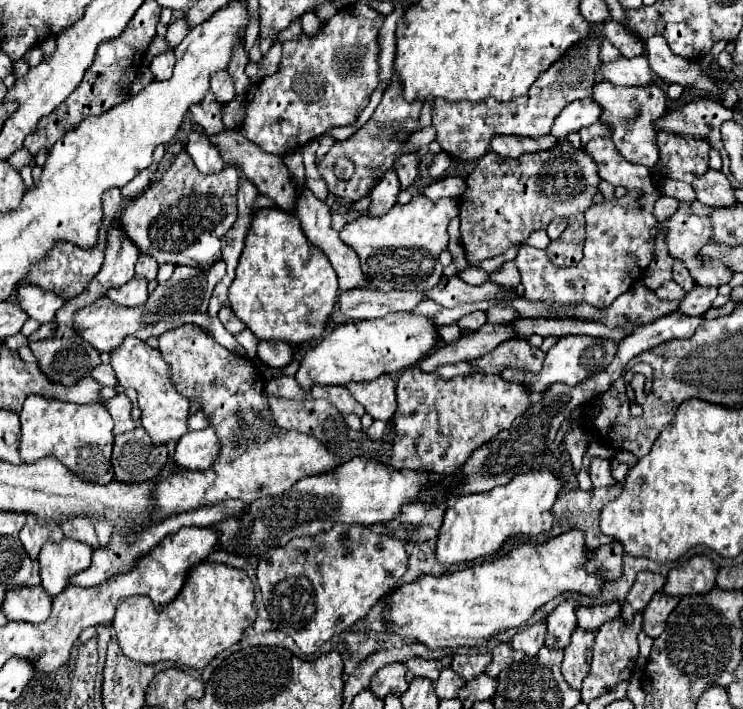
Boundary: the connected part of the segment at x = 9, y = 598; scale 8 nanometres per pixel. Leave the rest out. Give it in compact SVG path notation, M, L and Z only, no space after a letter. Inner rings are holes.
M20 587L6 593L2 613L8 621L42 623L50 615L52 599L40 587Z

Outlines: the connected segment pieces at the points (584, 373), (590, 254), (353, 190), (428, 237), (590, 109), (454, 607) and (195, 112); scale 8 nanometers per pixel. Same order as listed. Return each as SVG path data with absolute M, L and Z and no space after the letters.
M572 335L572 337L562 337L548 353L544 359L544 367L540 373L526 375L526 387L530 391L544 391L552 383L564 383L564 385L578 385L580 381L592 377L592 373L600 373L606 369L616 353L616 343L612 339L602 339L602 337L590 337L590 335Z
M594 137L584 145L584 149L596 161L598 175L612 185L624 185L628 193L612 203L598 203L586 209L584 259L578 265L554 267L544 251L530 245L518 247L514 263L522 275L524 297L532 301L542 299L566 305L586 301L602 309L608 307L620 293L626 293L636 281L640 281L644 277L646 267L654 259L652 231L658 223L652 215L652 207L662 193L652 183L652 171L644 165L636 165L620 157L620 151L616 149L616 145L612 145L610 137Z
M392 81L392 85L384 91L382 95L382 101L380 105L376 107L374 115L370 117L370 121L366 125L362 125L350 139L344 141L344 151L346 155L350 155L352 151L352 145L356 143L358 147L358 156L354 156L353 163L355 167L354 175L348 179L348 181L340 181L336 175L334 175L334 165L332 161L328 161L328 153L323 157L322 161L316 163L316 167L323 177L325 182L329 184L330 193L334 195L342 195L346 199L354 199L358 201L360 197L368 195L374 179L382 173L386 173L394 161L406 153L402 151L402 143L408 139L410 133L418 131L418 117L420 117L420 109L422 109L422 103L420 105L412 105L408 101L404 101L404 97L400 97L400 81Z
M424 195L412 197L406 205L394 205L386 215L360 215L344 225L340 239L360 257L362 273L374 289L432 289L440 279L444 267L438 255L448 245L446 227L458 215L458 199L426 201Z
M578 99L572 101L554 121L550 135L556 139L564 139L570 133L582 129L582 127L590 127L592 123L596 123L600 117L600 107L592 101L592 99Z
M570 529L542 545L534 543L518 543L510 549L510 553L490 561L490 563L474 563L462 571L454 571L442 577L422 575L418 581L410 585L402 585L390 597L388 621L392 623L392 631L406 639L420 641L430 649L436 647L482 647L494 635L524 625L536 609L552 601L562 593L580 593L586 597L600 597L604 579L598 573L588 573L586 563L590 561L590 551L584 543L584 533L580 529Z
M208 93L208 97L200 105L192 105L190 113L192 113L192 119L200 127L204 127L206 133L218 133L218 131L224 129L222 117L220 117L220 109L222 109L222 105L214 101L212 93Z

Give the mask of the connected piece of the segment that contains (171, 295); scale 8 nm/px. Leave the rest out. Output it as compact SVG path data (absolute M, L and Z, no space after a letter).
M218 261L216 265L212 265L212 269L204 271L200 277L200 283L190 283L190 269L188 267L176 267L174 275L160 283L154 293L148 295L148 301L144 303L144 307L136 307L136 309L124 309L118 305L112 305L106 297L102 297L100 301L96 301L96 305L90 305L88 309L82 309L80 315L76 315L76 329L80 329L80 333L84 333L84 339L88 343L92 343L96 349L100 351L114 351L120 347L120 343L124 341L124 337L134 335L142 341L146 341L148 337L160 337L164 331L174 329L176 325L184 325L184 323L192 323L192 325L200 325L202 329L208 329L208 333L212 333L212 337L216 337L216 341L224 347L228 347L232 353L242 355L248 359L248 353L244 351L244 347L234 339L232 333L228 333L220 321L210 319L206 313L208 307L208 297L212 295L214 285L226 275L226 265L224 261Z

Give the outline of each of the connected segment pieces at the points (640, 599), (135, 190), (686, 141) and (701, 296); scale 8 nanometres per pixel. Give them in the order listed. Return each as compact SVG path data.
M642 571L638 573L630 593L626 595L624 603L622 603L622 619L630 625L632 617L640 611L644 611L644 607L650 603L652 595L658 593L664 587L666 579L658 573L650 573L650 571Z
M148 169L141 171L130 183L120 189L124 197L133 197L142 192L143 188L149 183L152 172Z
M660 129L656 135L656 145L660 159L654 169L660 169L664 177L692 183L708 171L708 139L676 135Z
M696 285L696 287L684 297L684 301L680 303L678 313L692 315L692 317L700 317L702 313L706 313L706 311L712 307L712 301L716 299L716 295L718 295L716 287L700 287L700 285Z

